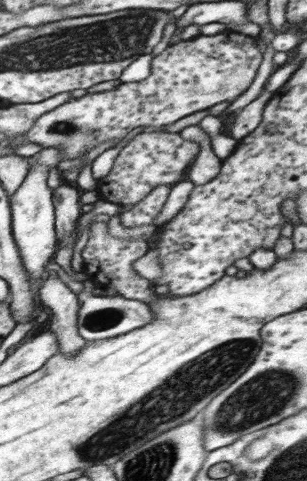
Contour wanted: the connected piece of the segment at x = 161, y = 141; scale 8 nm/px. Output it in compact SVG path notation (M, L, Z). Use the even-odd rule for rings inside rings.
M140 131L125 141L115 156L109 173L97 180L98 199L119 206L140 202L157 186L181 181L183 169L191 163L195 155L195 141L184 139L179 133Z

